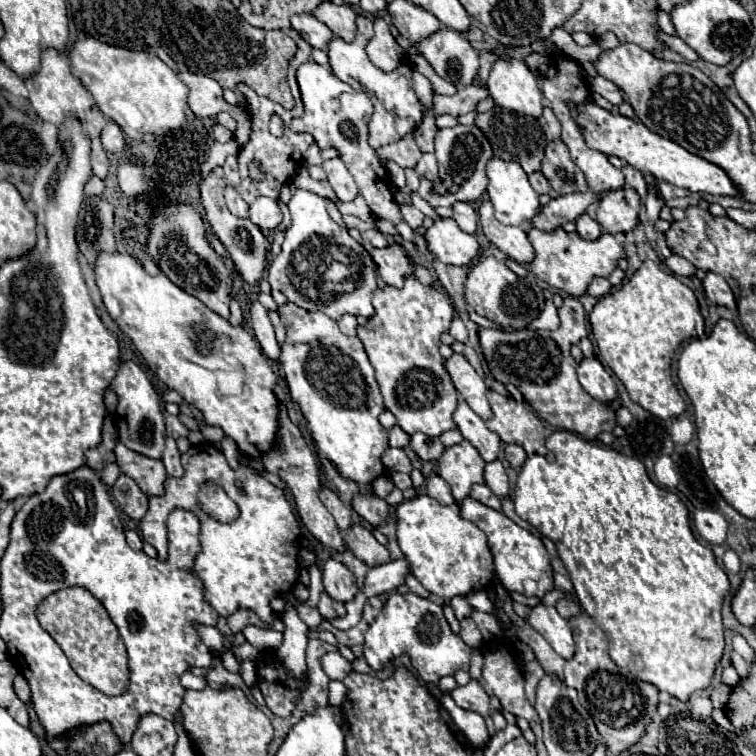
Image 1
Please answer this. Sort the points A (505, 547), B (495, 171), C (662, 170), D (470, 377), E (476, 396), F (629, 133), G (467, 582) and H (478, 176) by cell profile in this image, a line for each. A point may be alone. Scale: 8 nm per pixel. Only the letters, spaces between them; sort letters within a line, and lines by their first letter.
A
B
C F
D E
G
H

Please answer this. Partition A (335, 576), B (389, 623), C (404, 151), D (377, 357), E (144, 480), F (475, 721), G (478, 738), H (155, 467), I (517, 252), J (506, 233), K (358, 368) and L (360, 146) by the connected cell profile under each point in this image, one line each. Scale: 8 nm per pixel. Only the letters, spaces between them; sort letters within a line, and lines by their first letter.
A
B
C
D
E H
F G
I J
K
L

